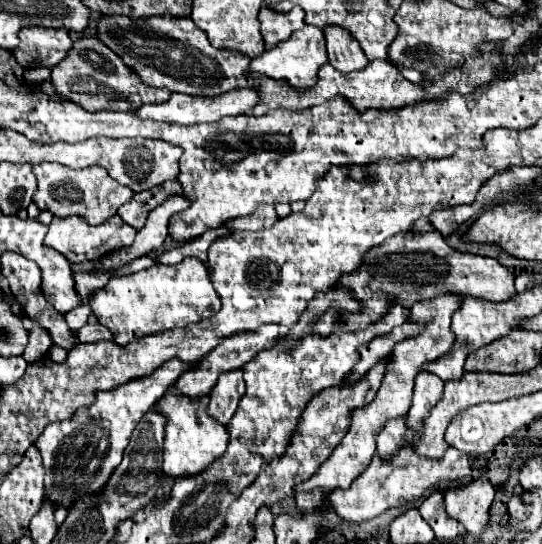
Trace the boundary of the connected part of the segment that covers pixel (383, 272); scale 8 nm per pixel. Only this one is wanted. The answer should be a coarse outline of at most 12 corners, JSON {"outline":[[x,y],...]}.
{"outline":[[414,224],[372,248],[310,332],[362,330],[388,306],[462,294],[504,302],[514,274]]}

